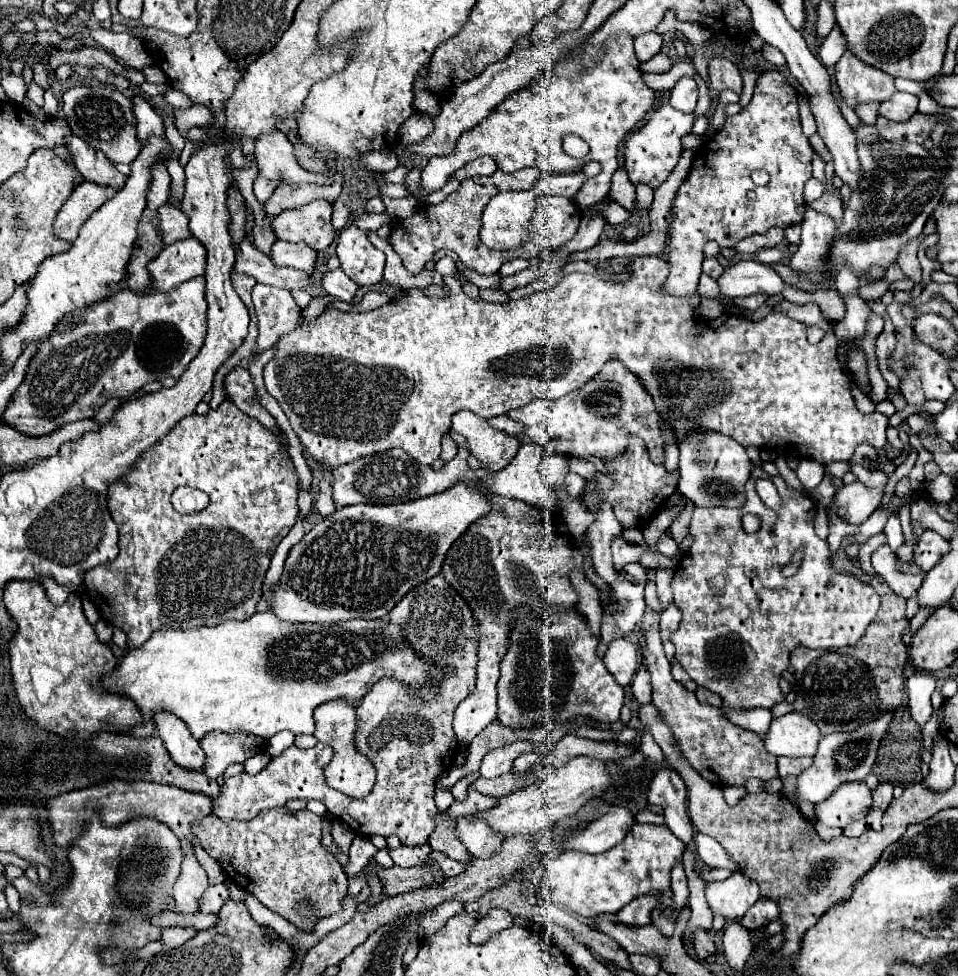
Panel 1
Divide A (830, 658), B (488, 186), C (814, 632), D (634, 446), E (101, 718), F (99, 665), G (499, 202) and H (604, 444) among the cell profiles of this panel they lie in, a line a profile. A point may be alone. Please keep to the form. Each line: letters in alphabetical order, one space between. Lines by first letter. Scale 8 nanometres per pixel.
A
B
C
D
E F
G
H

